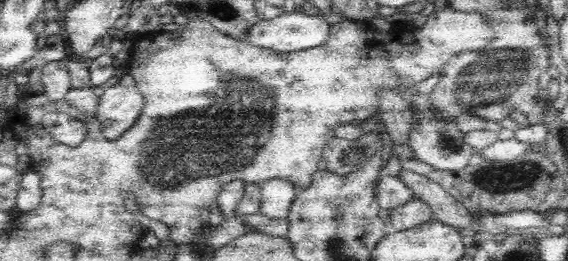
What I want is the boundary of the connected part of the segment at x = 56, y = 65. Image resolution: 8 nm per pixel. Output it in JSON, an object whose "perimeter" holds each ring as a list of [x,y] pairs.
{"perimeter":[[[66,58],[45,63],[41,67],[41,81],[46,99],[54,104],[65,99],[70,91],[69,73]]]}

